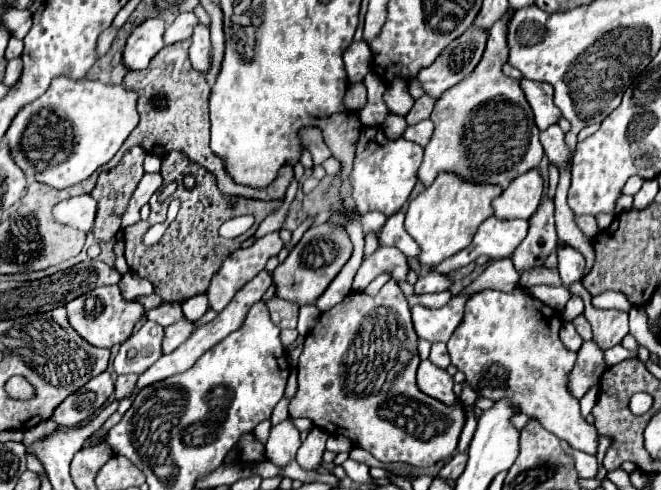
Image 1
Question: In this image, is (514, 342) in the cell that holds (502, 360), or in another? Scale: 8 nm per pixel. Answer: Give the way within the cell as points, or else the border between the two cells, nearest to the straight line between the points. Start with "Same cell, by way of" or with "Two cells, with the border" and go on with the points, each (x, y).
Same cell, by way of (508, 360)

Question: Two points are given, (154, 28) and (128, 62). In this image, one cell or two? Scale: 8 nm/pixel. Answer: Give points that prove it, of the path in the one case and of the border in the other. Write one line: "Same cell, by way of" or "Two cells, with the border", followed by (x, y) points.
Same cell, by way of (146, 48)

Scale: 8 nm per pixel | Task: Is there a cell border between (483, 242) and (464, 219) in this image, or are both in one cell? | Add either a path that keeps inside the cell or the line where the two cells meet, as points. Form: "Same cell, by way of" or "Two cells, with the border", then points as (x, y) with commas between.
Two cells, with the border (435, 270), (439, 264), (451, 259), (455, 254), (467, 248), (473, 241), (479, 226), (487, 218), (494, 215)

